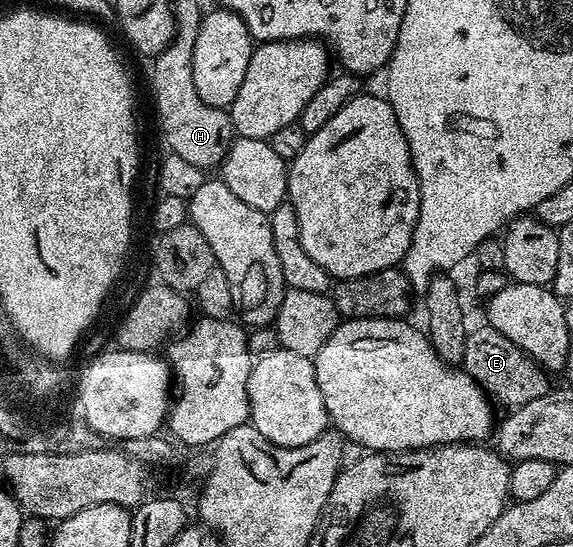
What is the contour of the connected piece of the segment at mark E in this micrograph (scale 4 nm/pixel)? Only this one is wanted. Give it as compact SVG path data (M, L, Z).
M489 326L466 335L462 370L488 394L489 400L497 404L500 402L505 409L526 405L527 402L537 400L550 390L549 376L545 374L540 364L535 363L522 349L518 349L514 341L502 337L502 333Z

